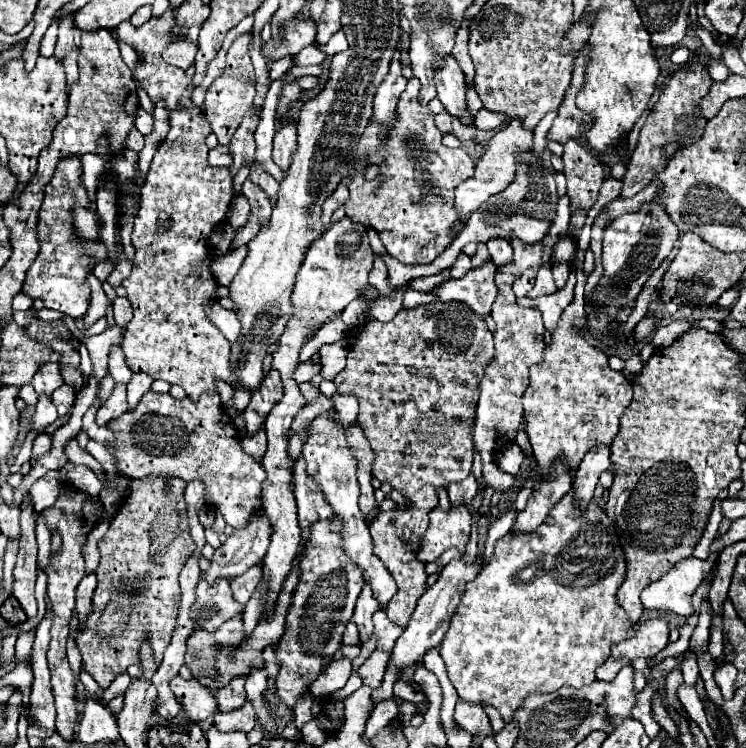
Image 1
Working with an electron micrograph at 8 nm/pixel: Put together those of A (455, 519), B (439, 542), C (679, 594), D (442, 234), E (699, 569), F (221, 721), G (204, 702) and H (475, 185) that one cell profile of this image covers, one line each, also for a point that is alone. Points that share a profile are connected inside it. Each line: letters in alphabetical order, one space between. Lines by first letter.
A B
C E
D
F
G
H

